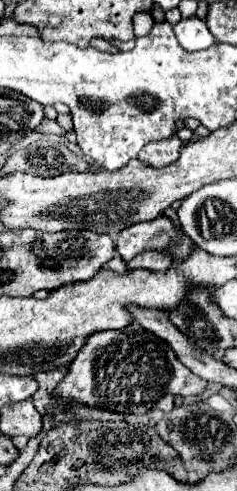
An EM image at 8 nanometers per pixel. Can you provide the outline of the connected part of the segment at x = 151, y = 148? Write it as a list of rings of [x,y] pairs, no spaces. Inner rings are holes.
[[[171,136],[161,142],[149,142],[139,152],[139,160],[147,166],[153,166],[153,168],[169,166],[179,158],[179,152],[183,146],[185,146],[185,142],[181,142],[177,136]]]

